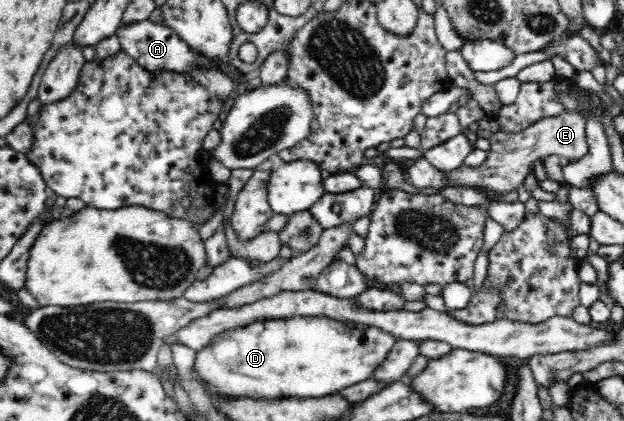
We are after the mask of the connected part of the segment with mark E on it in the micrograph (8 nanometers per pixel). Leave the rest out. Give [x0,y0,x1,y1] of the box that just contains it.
[445,112,588,194]

